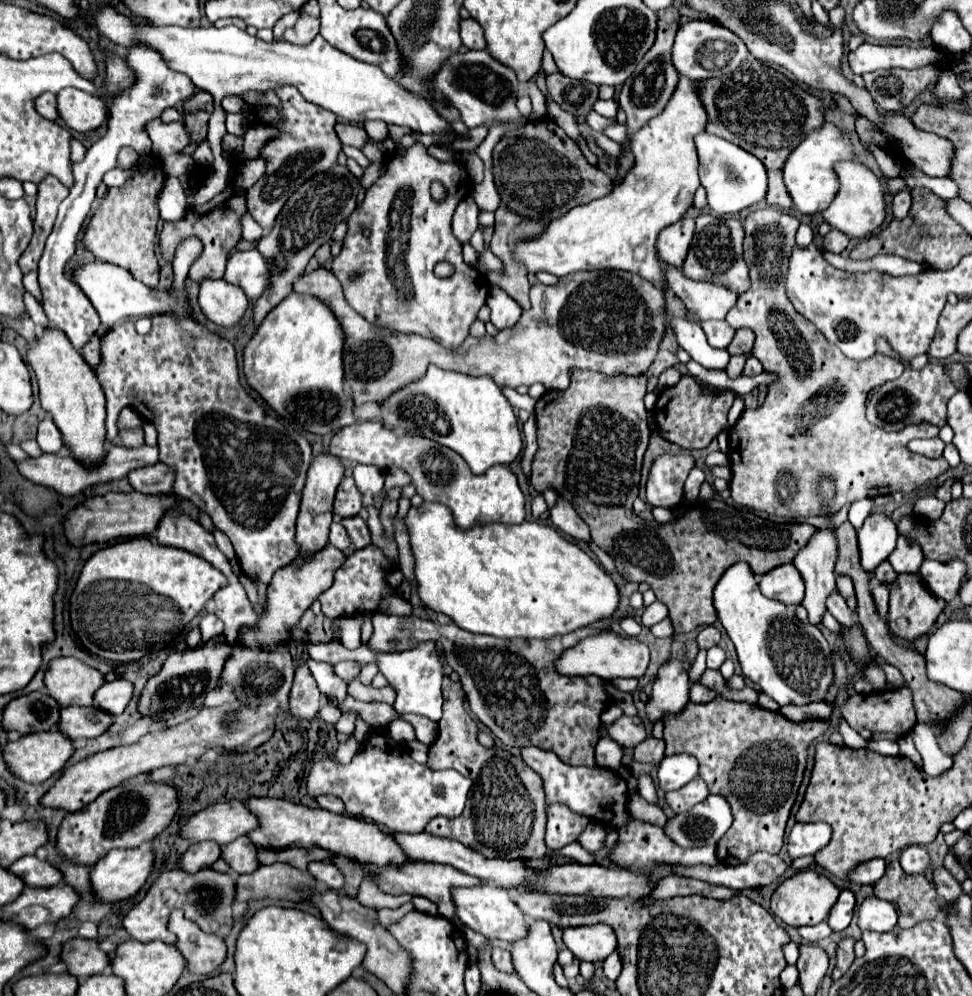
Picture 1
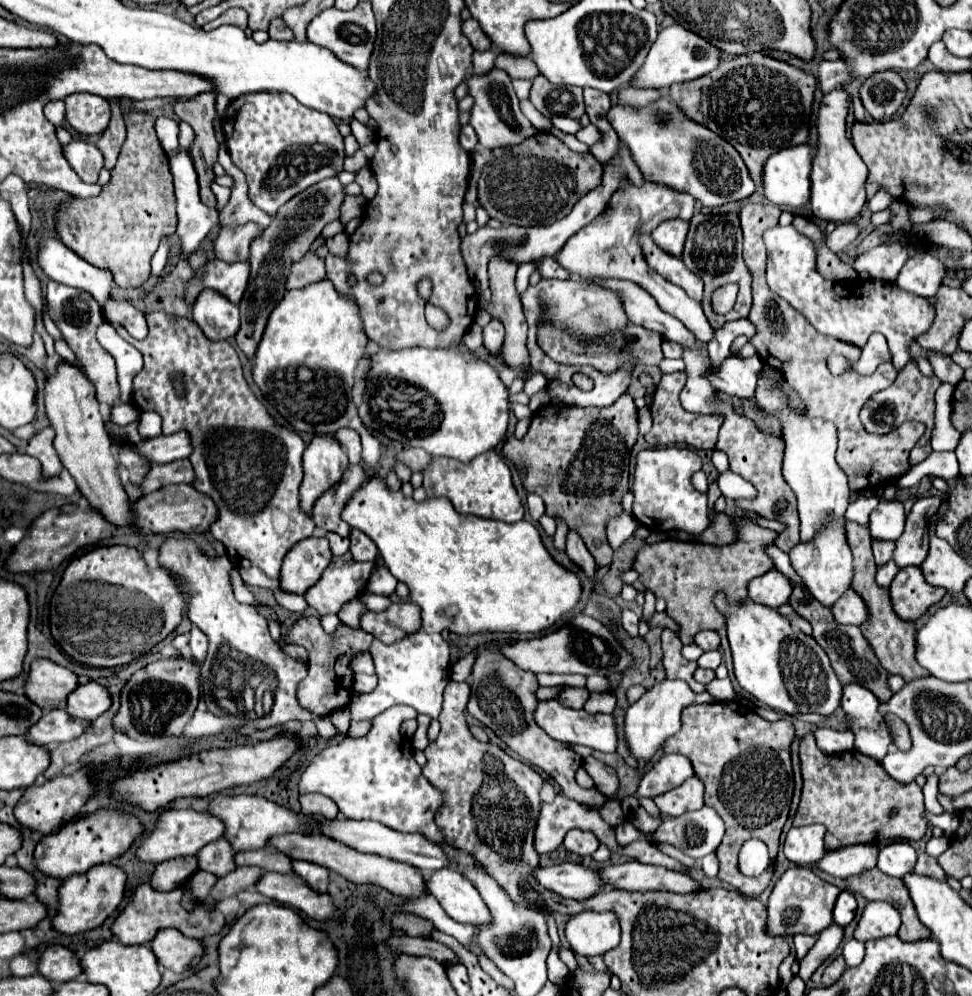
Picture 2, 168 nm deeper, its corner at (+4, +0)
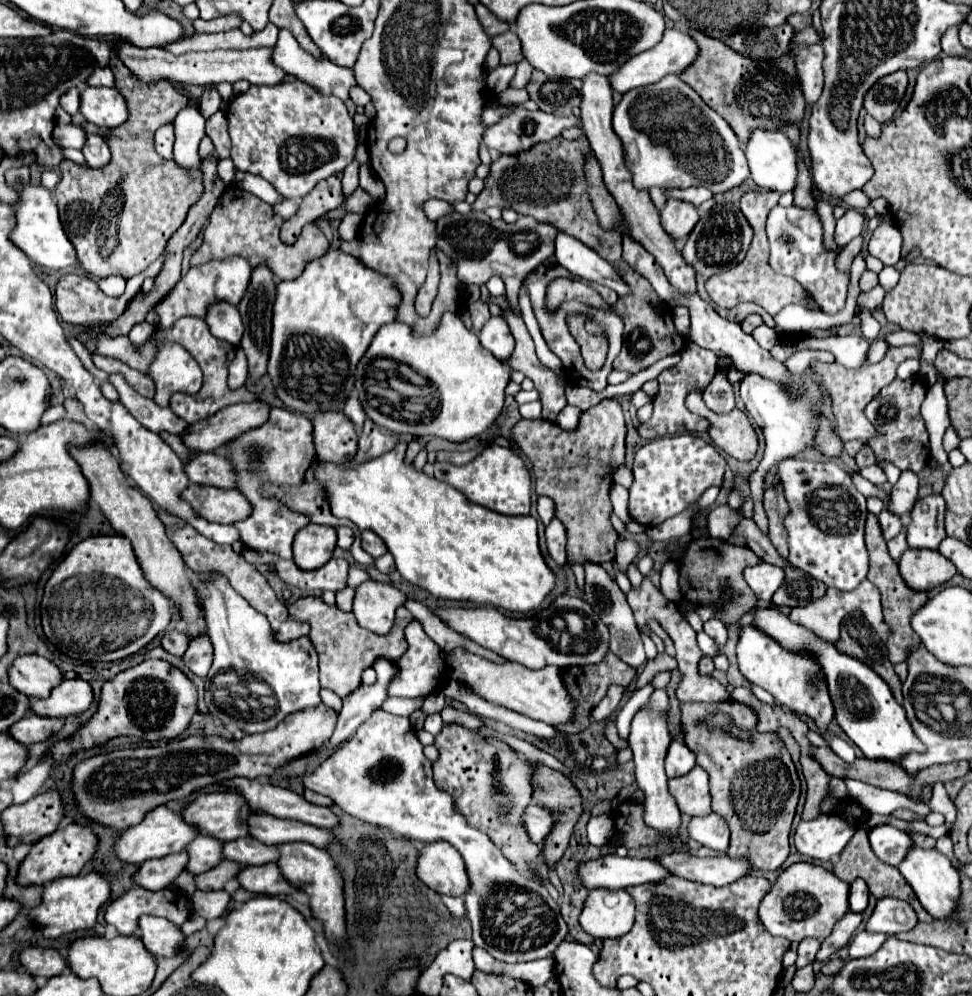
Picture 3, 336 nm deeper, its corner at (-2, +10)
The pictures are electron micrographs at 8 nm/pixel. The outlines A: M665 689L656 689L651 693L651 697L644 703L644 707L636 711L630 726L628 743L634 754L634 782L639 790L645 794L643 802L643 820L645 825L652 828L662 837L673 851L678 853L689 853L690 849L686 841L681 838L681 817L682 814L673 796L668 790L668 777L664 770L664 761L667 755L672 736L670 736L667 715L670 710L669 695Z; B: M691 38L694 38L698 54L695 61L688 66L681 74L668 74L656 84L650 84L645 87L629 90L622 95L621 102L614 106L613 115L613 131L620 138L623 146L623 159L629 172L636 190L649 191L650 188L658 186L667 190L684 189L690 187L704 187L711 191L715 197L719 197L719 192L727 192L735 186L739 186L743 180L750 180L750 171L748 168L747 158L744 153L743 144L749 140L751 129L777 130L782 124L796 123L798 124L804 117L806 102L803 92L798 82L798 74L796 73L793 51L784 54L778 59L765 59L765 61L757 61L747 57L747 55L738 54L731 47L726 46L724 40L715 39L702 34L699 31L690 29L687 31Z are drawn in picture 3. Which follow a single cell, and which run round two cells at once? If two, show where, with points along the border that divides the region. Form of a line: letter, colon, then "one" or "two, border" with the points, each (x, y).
A: one
B: two, border (677, 75), (722, 117), (742, 144)

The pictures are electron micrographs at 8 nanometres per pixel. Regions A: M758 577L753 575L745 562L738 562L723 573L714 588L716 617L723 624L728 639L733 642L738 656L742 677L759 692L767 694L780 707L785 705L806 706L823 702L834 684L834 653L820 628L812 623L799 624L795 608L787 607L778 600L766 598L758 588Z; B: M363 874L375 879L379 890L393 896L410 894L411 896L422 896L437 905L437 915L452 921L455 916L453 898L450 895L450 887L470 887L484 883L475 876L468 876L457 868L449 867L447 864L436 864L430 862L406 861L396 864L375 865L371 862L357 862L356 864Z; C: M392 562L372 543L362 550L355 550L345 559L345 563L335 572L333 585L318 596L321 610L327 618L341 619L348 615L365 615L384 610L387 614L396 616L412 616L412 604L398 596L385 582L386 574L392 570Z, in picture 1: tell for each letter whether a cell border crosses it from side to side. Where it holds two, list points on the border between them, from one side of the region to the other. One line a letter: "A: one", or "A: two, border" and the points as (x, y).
A: one
B: one
C: one

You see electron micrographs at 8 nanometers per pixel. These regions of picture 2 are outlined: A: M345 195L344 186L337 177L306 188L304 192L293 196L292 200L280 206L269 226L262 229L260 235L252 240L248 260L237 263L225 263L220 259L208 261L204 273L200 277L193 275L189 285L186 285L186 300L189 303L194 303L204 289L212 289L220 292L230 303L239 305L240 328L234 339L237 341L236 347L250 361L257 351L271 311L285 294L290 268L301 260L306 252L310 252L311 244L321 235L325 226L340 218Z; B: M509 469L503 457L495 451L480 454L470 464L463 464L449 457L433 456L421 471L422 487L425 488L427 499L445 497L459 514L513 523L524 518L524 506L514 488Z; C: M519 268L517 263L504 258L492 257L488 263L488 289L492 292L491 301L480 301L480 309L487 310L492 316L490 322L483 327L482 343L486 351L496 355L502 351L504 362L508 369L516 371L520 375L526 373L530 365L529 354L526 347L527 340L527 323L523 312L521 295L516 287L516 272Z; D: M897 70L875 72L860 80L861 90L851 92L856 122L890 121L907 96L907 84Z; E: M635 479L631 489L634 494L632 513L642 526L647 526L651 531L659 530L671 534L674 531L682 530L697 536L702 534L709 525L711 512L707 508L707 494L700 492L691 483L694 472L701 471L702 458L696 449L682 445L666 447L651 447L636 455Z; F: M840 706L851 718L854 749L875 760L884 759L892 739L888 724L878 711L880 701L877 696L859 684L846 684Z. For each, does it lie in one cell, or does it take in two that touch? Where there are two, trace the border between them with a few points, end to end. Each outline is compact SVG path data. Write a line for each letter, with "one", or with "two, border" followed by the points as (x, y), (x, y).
A: two, border (248, 260), (250, 273), (239, 304)
B: one
C: two, border (492, 317), (496, 317), (504, 326), (505, 333), (501, 349)
D: two, border (856, 90), (862, 105), (869, 119)
E: one
F: one

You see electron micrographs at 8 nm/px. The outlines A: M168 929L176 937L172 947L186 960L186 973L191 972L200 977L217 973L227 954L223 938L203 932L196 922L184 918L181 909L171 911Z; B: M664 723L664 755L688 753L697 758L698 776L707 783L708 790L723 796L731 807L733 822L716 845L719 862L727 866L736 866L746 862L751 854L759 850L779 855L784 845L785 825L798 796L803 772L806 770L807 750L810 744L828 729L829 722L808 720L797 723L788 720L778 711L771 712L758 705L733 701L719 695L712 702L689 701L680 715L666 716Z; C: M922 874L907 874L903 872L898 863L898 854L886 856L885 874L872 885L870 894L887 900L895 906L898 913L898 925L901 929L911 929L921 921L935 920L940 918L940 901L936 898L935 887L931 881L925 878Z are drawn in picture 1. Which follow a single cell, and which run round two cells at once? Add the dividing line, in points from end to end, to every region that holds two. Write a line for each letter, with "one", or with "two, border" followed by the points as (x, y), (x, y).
A: one
B: one
C: one

